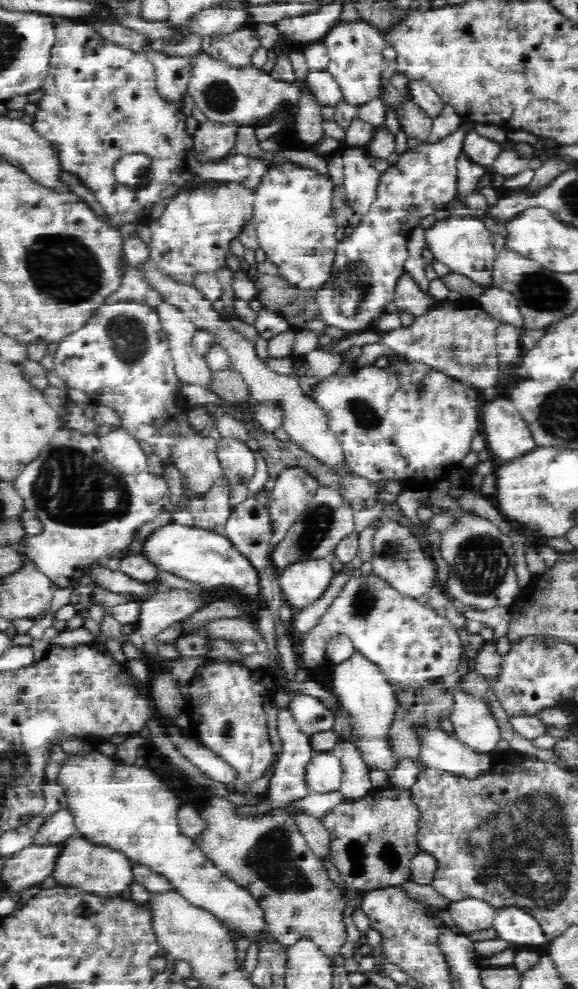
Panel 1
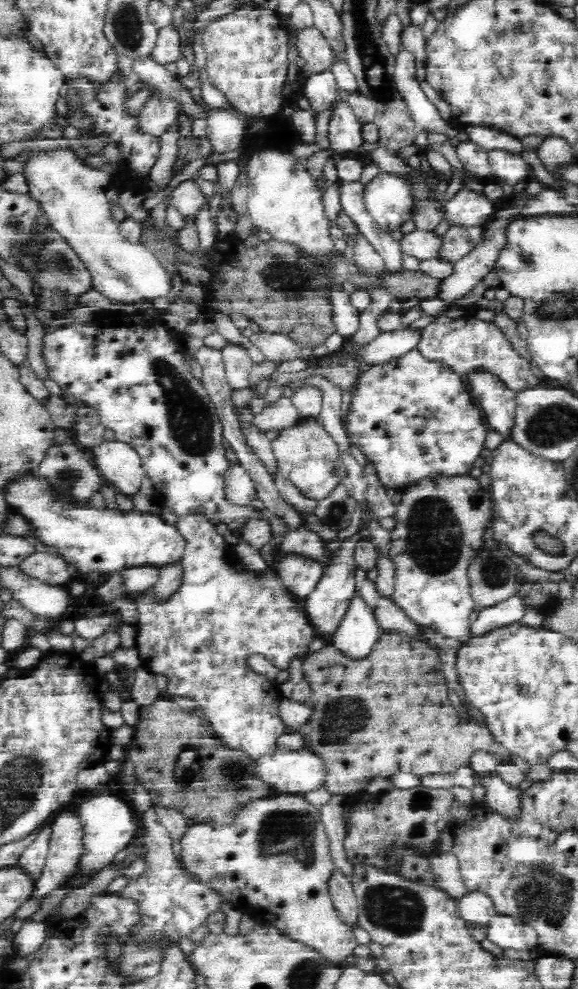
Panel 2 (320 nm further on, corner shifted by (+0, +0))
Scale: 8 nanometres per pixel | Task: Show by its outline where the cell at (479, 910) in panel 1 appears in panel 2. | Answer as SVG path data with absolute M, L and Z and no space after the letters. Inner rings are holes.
M480 892L466 893L458 898L457 909L460 918L474 926L488 926L497 913L492 899Z

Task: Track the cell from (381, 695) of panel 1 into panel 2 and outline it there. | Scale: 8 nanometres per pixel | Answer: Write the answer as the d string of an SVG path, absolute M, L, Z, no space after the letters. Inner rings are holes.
M354 596L338 630L332 634L330 644L346 658L362 660L370 654L372 647L378 642L380 637L378 628L379 624L374 618L374 613L363 600Z

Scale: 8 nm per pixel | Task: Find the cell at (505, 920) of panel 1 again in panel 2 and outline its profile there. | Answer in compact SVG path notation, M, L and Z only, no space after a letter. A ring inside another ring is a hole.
M496 913L486 928L487 939L500 946L502 950L529 951L538 945L537 932L532 925L520 924L512 916Z

